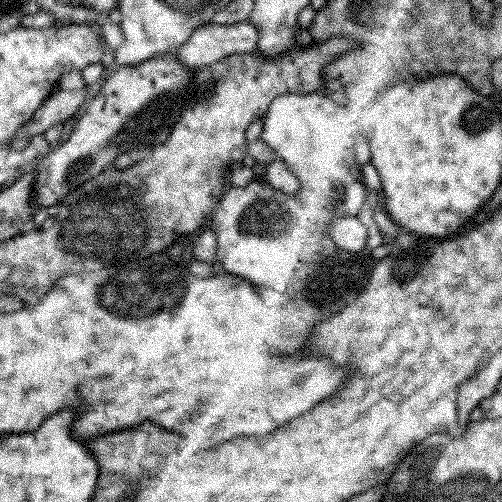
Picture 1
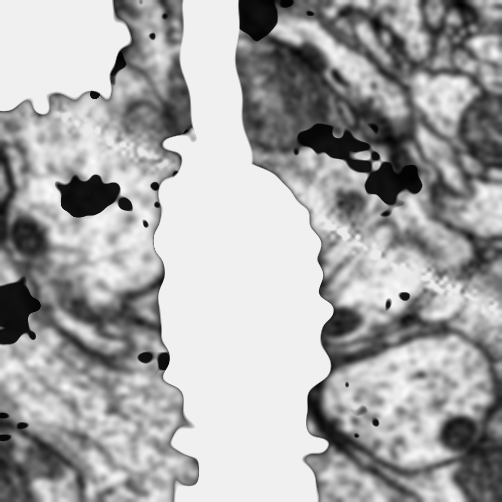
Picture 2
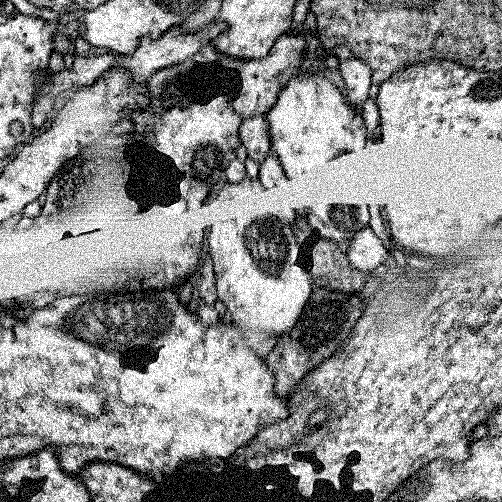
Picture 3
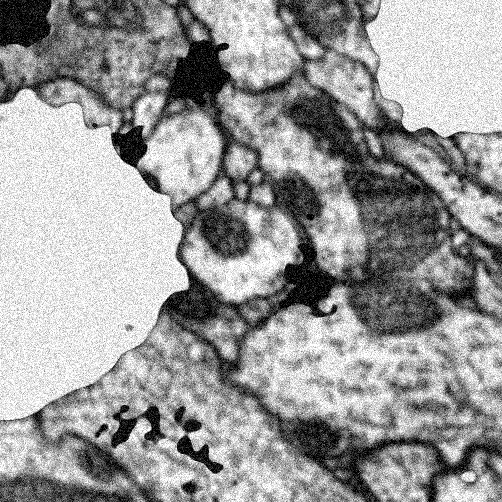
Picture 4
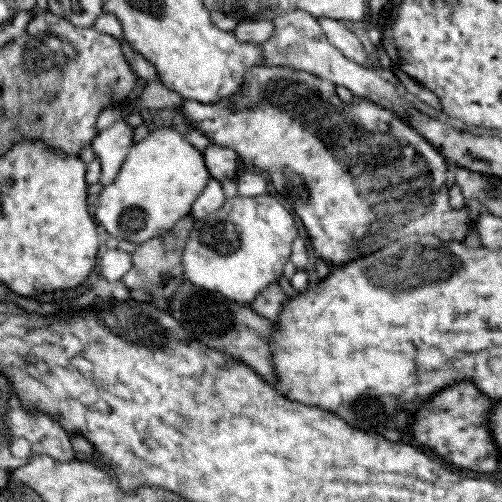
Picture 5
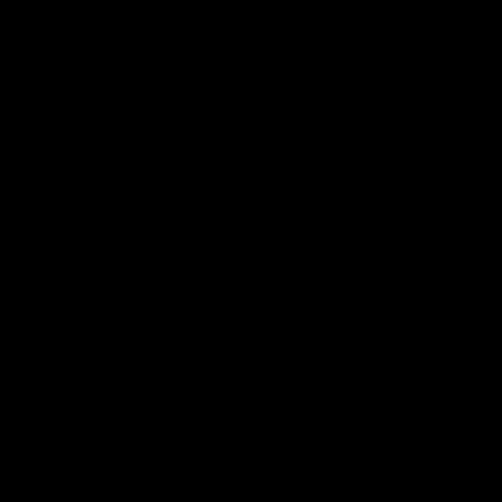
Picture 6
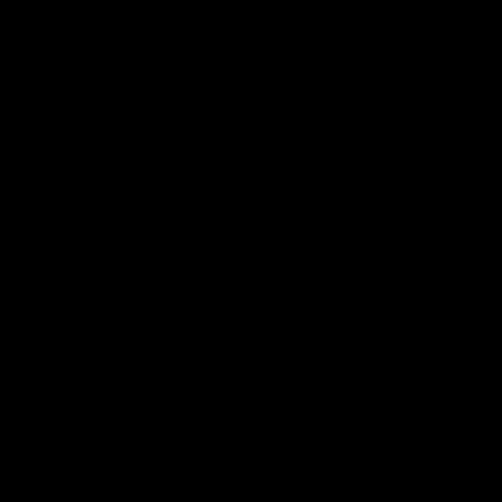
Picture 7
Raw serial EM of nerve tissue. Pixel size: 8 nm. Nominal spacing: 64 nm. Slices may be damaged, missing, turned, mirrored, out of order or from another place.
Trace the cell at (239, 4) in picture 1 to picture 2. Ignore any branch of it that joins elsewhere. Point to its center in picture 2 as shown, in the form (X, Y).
(472, 166)

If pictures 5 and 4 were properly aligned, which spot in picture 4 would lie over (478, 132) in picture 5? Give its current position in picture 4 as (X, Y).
(495, 197)

